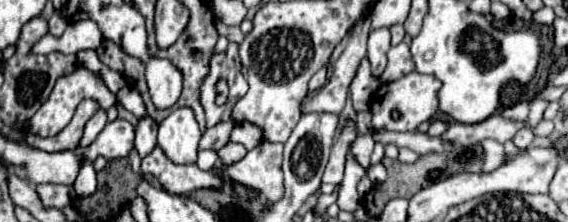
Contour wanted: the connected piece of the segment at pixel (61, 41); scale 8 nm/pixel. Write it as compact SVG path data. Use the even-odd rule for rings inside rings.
M82 19L82 21L72 21L66 31L60 37L52 37L50 33L44 35L34 47L32 53L52 53L52 51L60 51L60 53L78 53L82 49L98 49L102 43L102 33L100 27L94 21Z

